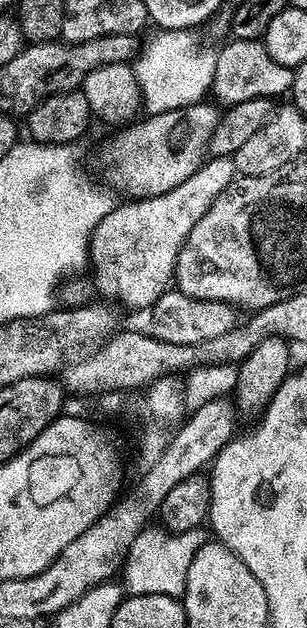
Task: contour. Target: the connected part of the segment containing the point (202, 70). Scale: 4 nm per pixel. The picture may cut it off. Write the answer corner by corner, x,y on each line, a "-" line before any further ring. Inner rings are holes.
167,28
154,31
154,33
146,44
144,41
132,65
133,72
137,76
137,85
141,87
144,107
146,109
149,107
150,113
170,112
176,108
186,108
192,104
202,103
213,86
218,45
216,43
213,45
207,37
200,36
200,31
192,28

